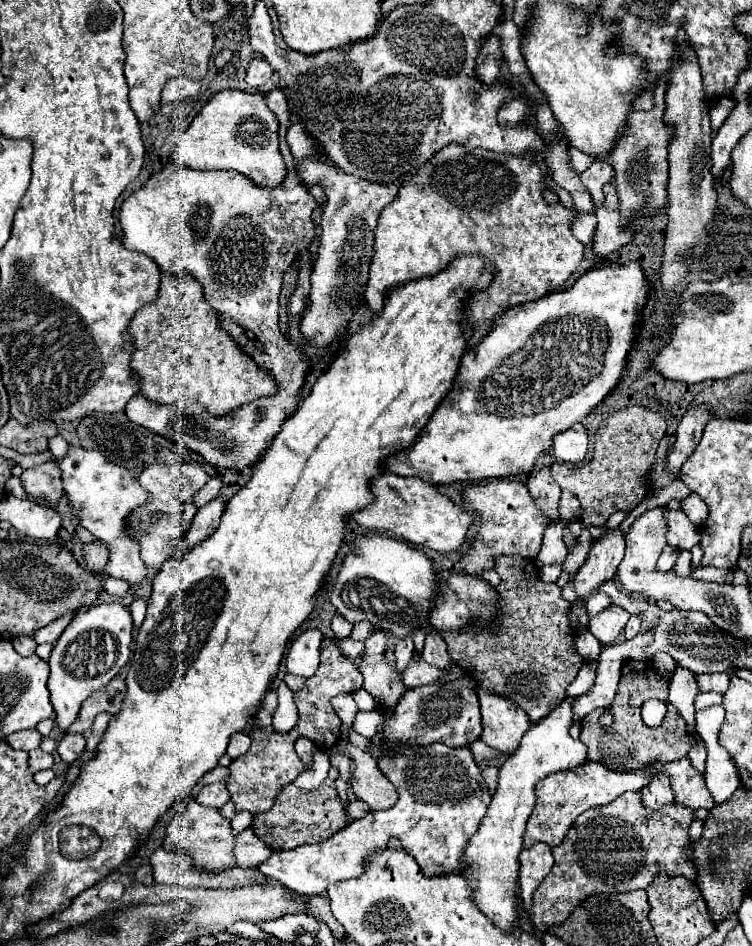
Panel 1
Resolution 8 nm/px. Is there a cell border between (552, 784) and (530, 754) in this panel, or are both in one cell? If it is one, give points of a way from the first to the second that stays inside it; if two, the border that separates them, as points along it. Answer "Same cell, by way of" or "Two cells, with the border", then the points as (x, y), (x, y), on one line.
Two cells, with the border (523, 849), (522, 842), (526, 824), (536, 803), (536, 784), (541, 779), (547, 777), (547, 775), (575, 769), (575, 767), (580, 767), (588, 760)

